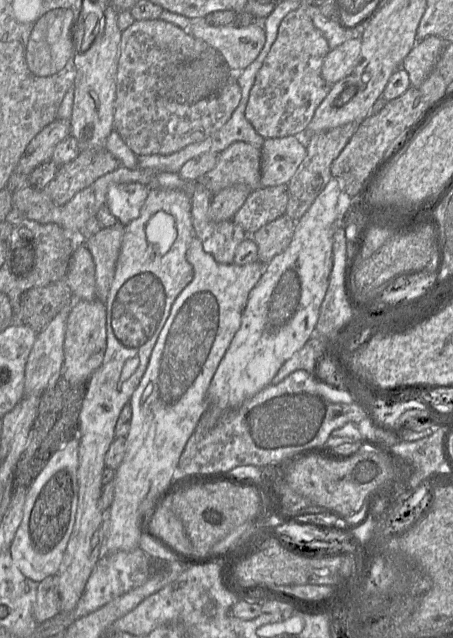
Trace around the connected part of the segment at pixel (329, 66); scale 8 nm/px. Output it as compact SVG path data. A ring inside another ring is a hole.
M352 38L338 47L331 49L326 55L321 74L330 85L352 74L361 50L361 38Z

